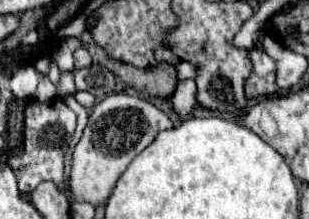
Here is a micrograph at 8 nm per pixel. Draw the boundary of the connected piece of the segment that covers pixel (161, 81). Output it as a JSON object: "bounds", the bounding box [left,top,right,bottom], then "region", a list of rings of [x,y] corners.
{"bounds":[91,46,177,100],"region":[[[99,46],[91,48],[93,62],[109,68],[115,76],[119,76],[127,86],[135,88],[137,92],[147,92],[151,96],[159,96],[163,100],[169,100],[177,88],[177,72],[173,80],[173,66],[171,64],[159,64],[157,68],[151,70],[139,70],[129,64],[121,64],[105,56],[105,52]]]}

